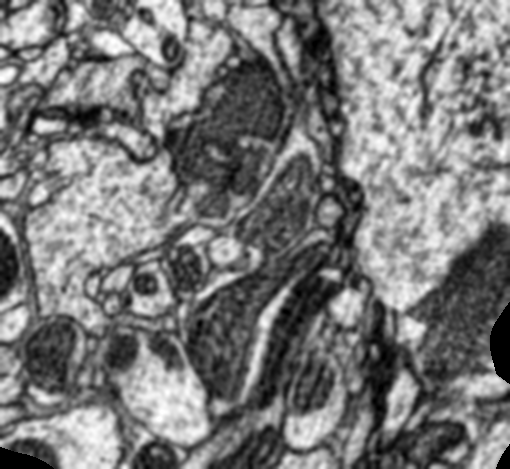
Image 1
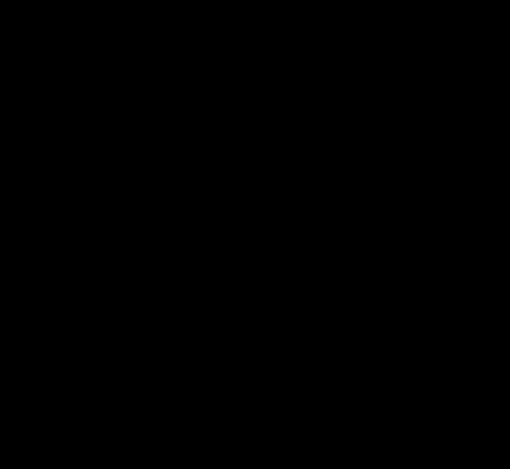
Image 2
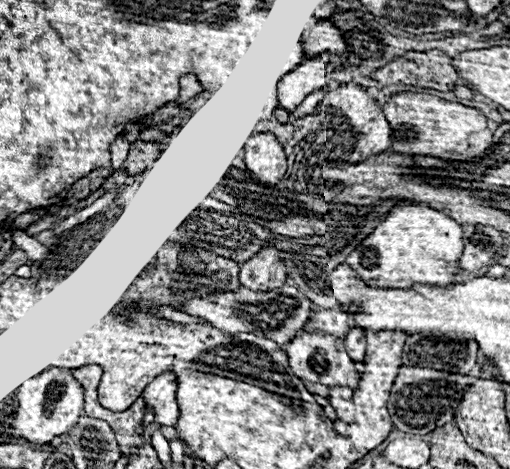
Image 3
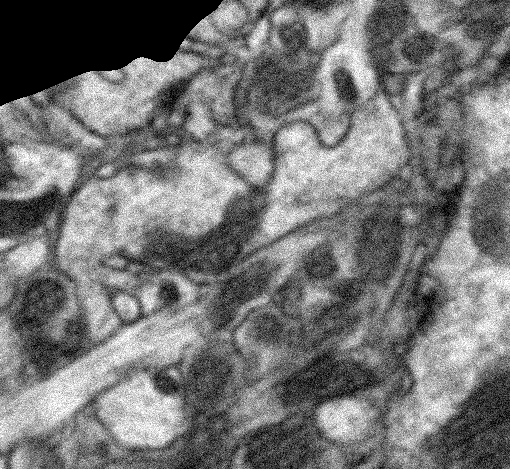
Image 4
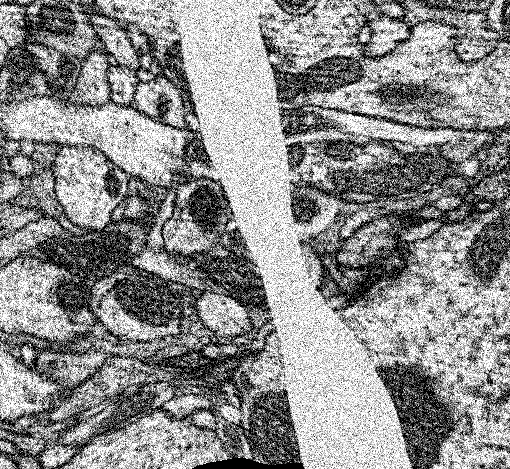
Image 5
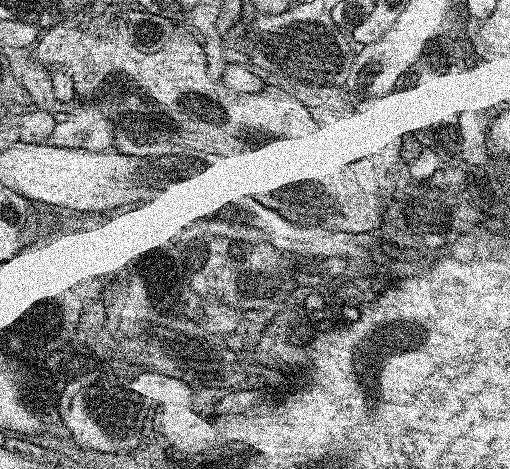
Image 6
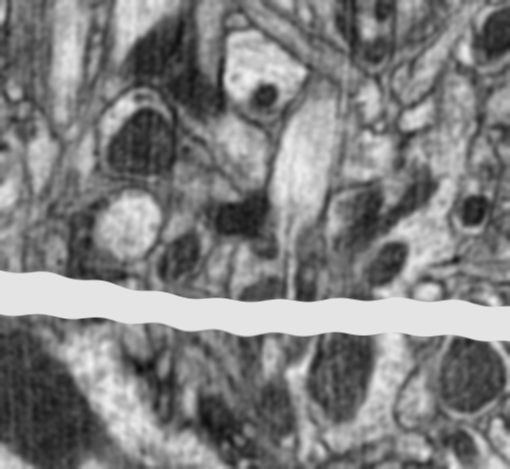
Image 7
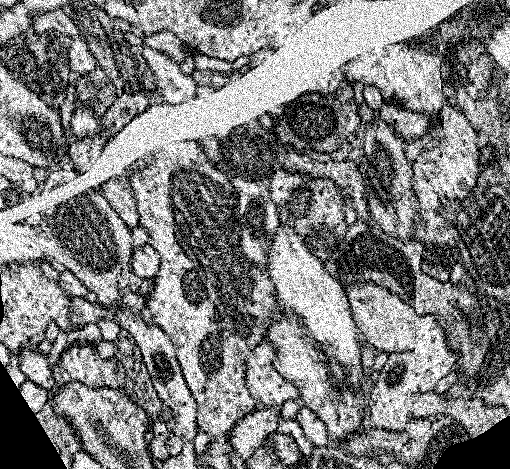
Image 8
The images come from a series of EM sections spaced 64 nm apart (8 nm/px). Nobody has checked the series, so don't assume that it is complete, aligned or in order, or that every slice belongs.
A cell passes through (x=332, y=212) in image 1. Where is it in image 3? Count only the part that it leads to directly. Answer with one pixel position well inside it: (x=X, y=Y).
(x=138, y=156)

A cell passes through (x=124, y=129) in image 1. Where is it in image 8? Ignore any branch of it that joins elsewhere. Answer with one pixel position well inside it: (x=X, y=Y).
(x=145, y=263)

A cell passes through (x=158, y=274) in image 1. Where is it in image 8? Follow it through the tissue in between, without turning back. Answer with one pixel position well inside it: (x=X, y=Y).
(x=267, y=385)

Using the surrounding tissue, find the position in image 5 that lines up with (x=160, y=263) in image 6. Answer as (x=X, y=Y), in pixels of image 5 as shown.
(x=204, y=200)

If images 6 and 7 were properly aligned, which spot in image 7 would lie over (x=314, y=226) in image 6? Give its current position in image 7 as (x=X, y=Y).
(x=317, y=400)

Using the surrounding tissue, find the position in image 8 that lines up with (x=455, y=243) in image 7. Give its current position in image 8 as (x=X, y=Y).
(x=155, y=320)

